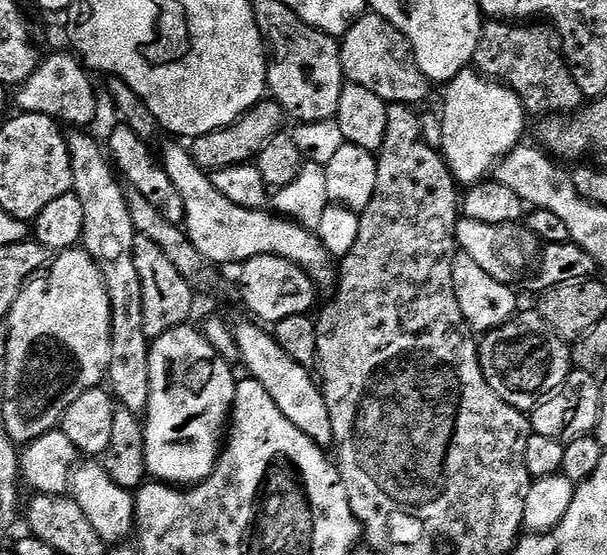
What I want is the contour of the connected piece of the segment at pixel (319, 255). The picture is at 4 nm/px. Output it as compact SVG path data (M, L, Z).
M173 142L159 152L161 164L165 167L167 178L179 190L179 198L183 198L185 207L184 229L191 238L195 250L203 254L214 266L234 264L240 266L256 256L278 256L297 264L313 279L314 284L332 285L335 280L335 260L329 251L321 245L316 231L303 228L291 220L256 208L235 206L231 198L223 198L219 190L215 190L210 173L204 172L193 160L193 153L184 143Z

